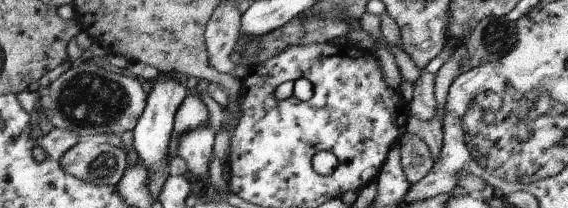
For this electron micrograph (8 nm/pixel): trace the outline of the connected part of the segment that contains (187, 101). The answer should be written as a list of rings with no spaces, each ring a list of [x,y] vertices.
[[[187,94],[173,116],[173,127],[168,145],[169,160],[176,154],[176,145],[183,132],[194,130],[208,120],[208,112],[199,96]]]

